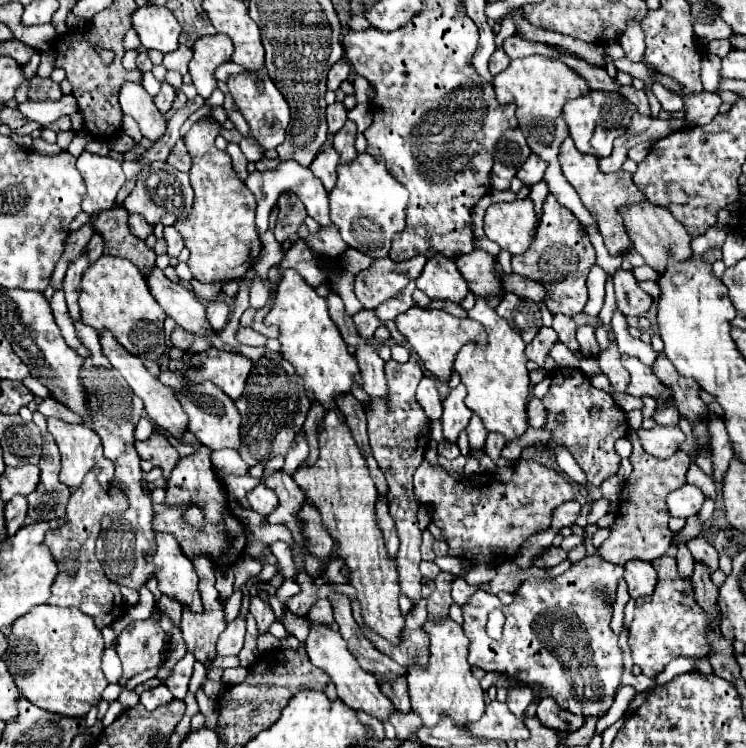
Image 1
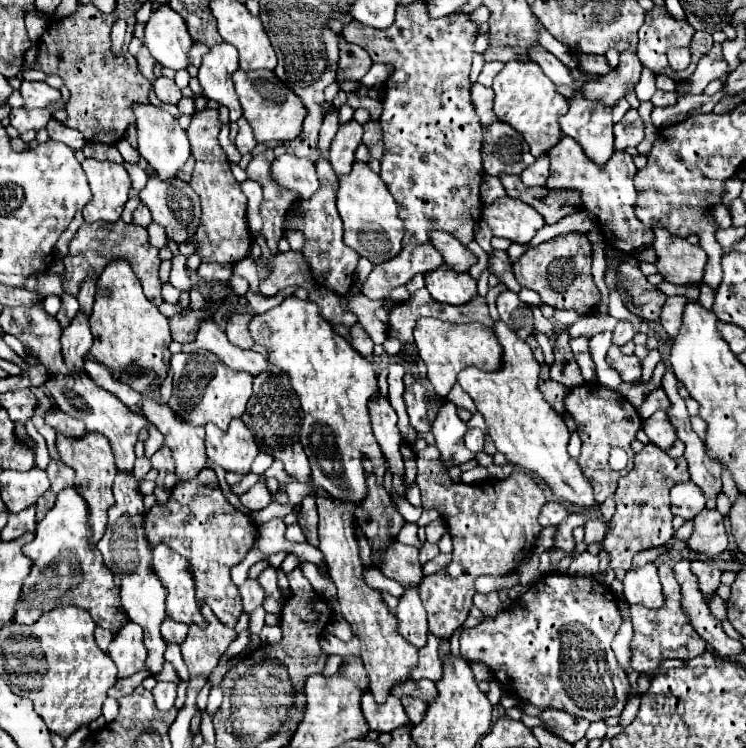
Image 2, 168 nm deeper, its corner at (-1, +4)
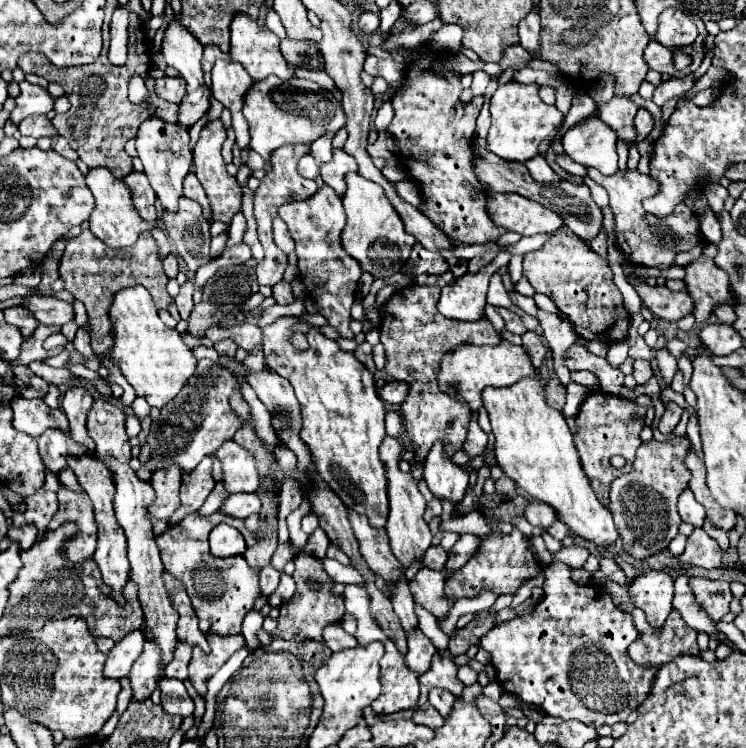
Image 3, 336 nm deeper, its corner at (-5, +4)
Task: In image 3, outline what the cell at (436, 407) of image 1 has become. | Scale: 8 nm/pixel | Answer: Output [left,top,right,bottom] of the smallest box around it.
[379,382,409,404]

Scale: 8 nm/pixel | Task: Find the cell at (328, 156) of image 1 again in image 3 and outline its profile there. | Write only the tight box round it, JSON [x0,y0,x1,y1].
[279,186,361,338]

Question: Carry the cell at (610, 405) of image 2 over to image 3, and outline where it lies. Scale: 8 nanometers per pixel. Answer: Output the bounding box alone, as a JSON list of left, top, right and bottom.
[575,394,645,506]

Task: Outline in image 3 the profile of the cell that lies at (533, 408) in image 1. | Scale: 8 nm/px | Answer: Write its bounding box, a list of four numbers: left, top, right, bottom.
[545,380,565,410]

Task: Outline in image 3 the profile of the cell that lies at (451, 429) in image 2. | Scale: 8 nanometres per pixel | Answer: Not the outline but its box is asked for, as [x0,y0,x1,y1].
[423,442,469,514]

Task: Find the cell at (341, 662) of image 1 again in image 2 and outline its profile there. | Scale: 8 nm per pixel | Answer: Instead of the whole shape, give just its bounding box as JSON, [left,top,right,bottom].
[361,692,409,732]

